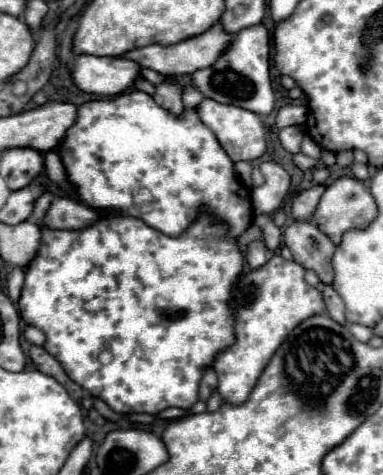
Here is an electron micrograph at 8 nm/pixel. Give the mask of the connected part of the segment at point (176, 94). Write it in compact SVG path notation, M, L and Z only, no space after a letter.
M173 78L173 80L167 80L163 82L161 86L155 88L155 96L153 100L165 108L167 112L171 112L173 116L181 116L183 114L183 102L181 102L181 86L179 82Z

